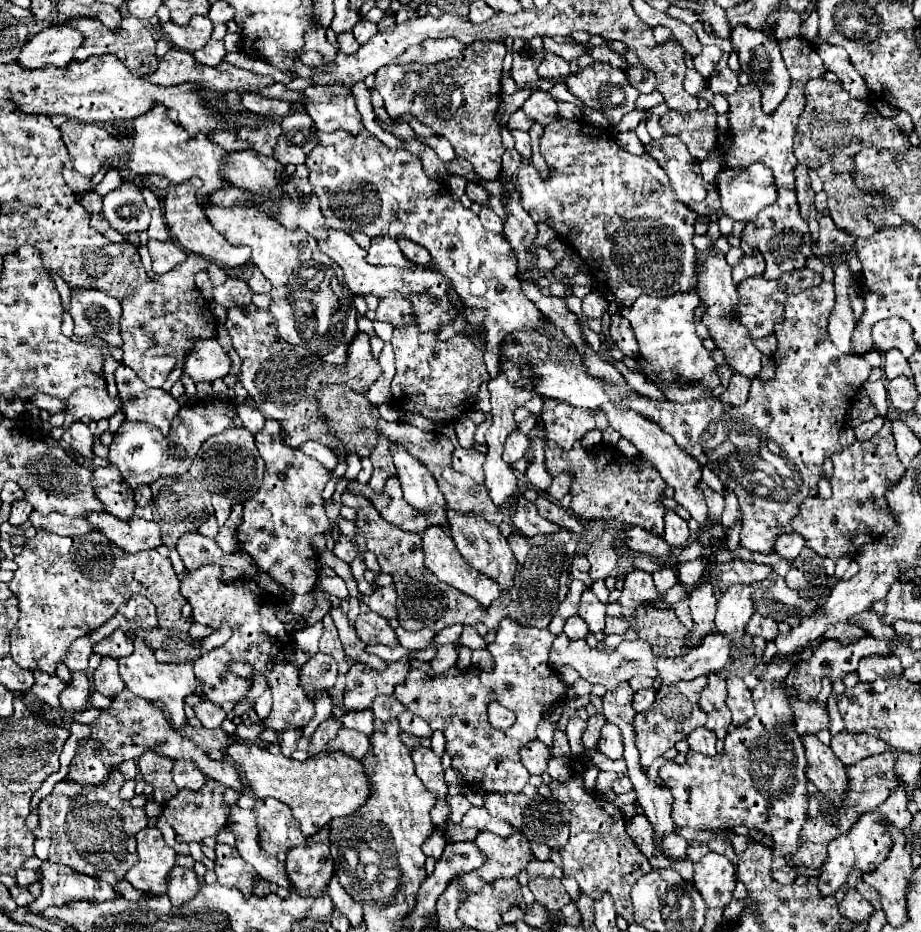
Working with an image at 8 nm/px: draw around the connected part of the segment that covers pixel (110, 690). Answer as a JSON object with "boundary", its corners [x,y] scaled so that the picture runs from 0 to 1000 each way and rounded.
{"boundary":[[[111,706],[109,715],[100,723],[100,734],[102,734],[102,740],[106,740],[117,749],[124,749],[126,745],[130,745],[130,740],[135,740],[135,732],[128,723],[128,710],[124,706]]]}

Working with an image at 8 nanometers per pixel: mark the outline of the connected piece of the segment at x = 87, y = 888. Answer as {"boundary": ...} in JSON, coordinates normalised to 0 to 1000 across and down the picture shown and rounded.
{"boundary":[[[48,925],[43,929],[43,936],[46,936],[46,961],[30,972],[35,981],[43,981],[52,972],[69,972],[83,966],[115,968],[126,964],[126,957],[119,948],[87,938],[69,927]]]}

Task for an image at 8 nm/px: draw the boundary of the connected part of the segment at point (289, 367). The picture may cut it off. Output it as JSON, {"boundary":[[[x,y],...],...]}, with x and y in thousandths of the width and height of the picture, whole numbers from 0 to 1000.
{"boundary":[[[276,326],[250,330],[245,352],[252,363],[254,376],[263,386],[263,414],[269,418],[280,440],[289,448],[304,453],[308,474],[313,474],[313,479],[326,479],[332,472],[343,472],[358,481],[374,481],[371,474],[354,461],[356,455],[350,451],[350,444],[345,442],[345,431],[341,423],[352,412],[378,412],[389,423],[400,421],[402,412],[415,399],[402,376],[402,361],[397,356],[391,356],[380,369],[378,388],[374,393],[358,393],[339,382],[328,384],[328,376],[324,371],[317,371],[302,361],[295,335],[278,330]]]}

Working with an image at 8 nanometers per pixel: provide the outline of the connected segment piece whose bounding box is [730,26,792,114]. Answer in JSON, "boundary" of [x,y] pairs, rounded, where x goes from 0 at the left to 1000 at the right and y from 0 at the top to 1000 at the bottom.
{"boundary":[[[799,28],[795,32],[795,36],[793,36],[793,45],[795,45],[797,56],[801,58],[806,77],[810,77],[814,82],[814,86],[825,97],[830,122],[840,122],[843,114],[847,114],[847,109],[851,109],[851,105],[853,105],[853,101],[858,97],[858,90],[860,90],[860,84],[858,84],[858,79],[853,75],[851,64],[849,64],[845,45],[838,39],[832,39],[827,32],[814,32],[810,28]]]}

